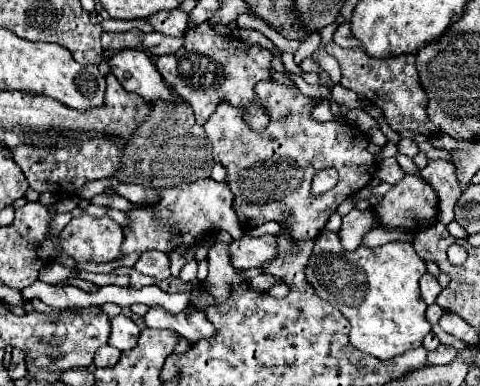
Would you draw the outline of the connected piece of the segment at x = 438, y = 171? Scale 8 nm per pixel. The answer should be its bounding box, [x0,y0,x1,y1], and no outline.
[420,160,462,224]

